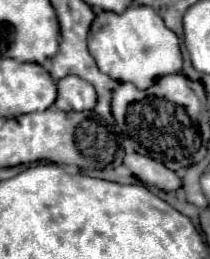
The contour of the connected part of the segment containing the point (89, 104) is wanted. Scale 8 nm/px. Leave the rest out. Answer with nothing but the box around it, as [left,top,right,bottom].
[57,75,97,111]

